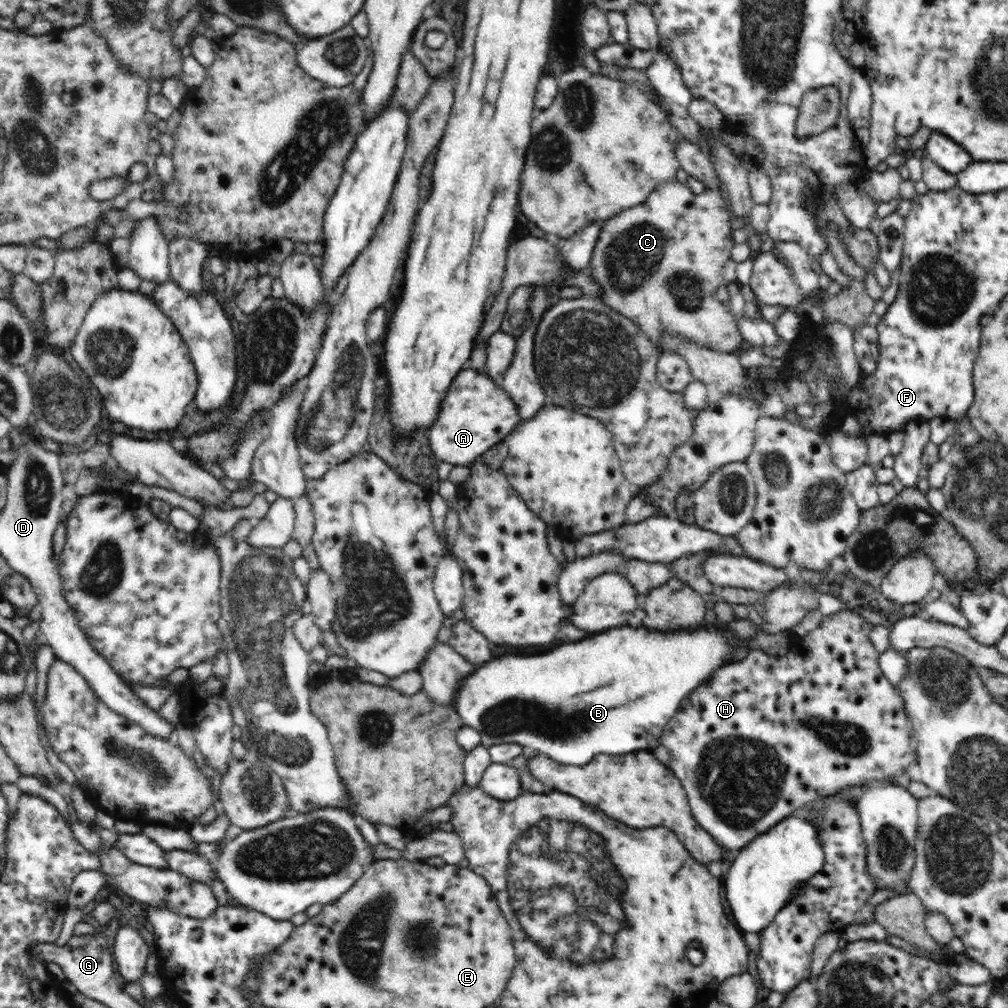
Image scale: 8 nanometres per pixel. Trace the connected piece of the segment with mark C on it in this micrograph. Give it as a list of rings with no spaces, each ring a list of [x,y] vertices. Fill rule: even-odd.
[[[676,178],[660,184],[640,206],[630,207],[602,222],[589,267],[591,277],[603,292],[599,298],[606,306],[633,320],[656,347],[664,332],[675,332],[700,347],[720,353],[736,354],[743,337],[732,315],[730,294],[724,282],[724,264],[735,245],[730,221],[729,200],[721,189],[694,194]]]

